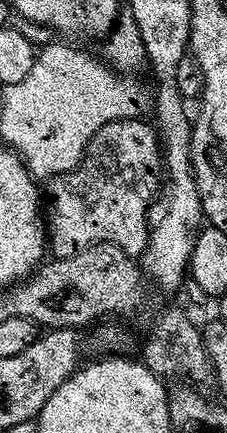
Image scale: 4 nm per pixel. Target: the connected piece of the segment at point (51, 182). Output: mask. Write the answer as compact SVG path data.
M119 118L110 124L102 124L84 149L80 163L66 174L47 179L46 238L56 258L71 258L80 250L87 250L98 242L112 242L130 255L144 253L148 242L148 207L158 193L162 182L162 155L160 140L151 121L139 118Z

